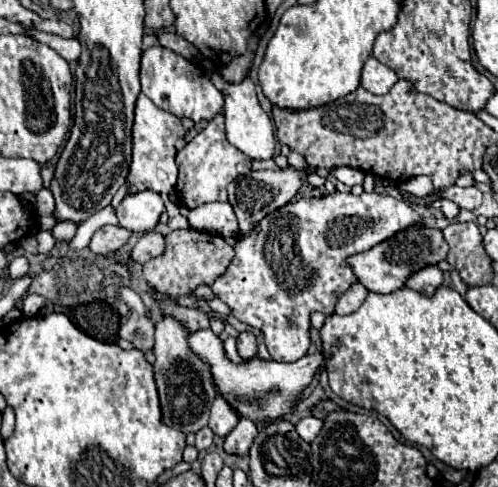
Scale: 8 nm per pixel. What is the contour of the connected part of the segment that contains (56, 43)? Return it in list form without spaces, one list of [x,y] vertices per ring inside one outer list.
[[[27,27],[27,37],[35,39],[35,41],[39,41],[39,43],[49,45],[49,47],[55,49],[65,61],[77,61],[77,59],[79,59],[81,47],[79,47],[79,41],[77,41],[77,39],[63,39],[63,37],[59,37],[59,35],[43,33],[43,31],[31,29],[31,27]]]

